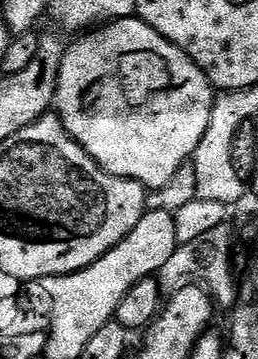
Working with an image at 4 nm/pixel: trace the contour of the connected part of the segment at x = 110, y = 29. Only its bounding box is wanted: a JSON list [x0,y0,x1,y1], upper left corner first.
[55,18,215,190]

